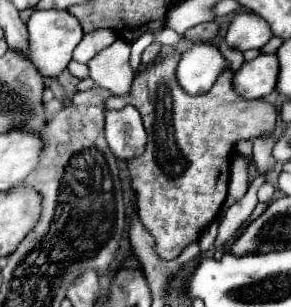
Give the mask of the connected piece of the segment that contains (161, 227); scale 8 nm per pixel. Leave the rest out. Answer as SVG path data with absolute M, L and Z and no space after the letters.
M169 53L165 59L157 59L155 63L149 65L149 69L143 69L137 73L133 85L131 85L131 97L109 97L107 99L107 109L123 109L125 105L133 105L141 117L143 117L143 125L145 125L145 131L149 135L149 141L147 141L147 149L141 157L137 159L131 159L127 165L129 165L129 171L131 171L131 181L133 181L133 189L137 193L137 205L139 205L139 219L143 223L143 227L153 235L155 239L155 249L157 249L157 255L161 259L175 259L181 255L181 251L191 243L195 241L201 231L211 223L215 221L215 217L219 215L221 207L223 207L223 201L227 197L227 185L229 185L229 171L231 171L231 151L233 151L233 145L241 139L255 139L255 137L263 137L263 135L271 135L271 131L275 129L275 107L263 99L245 99L241 97L235 89L233 89L233 71L223 71L221 77L217 79L217 83L213 85L213 91L205 93L205 95L187 95L175 81L175 67L179 63L179 53Z

